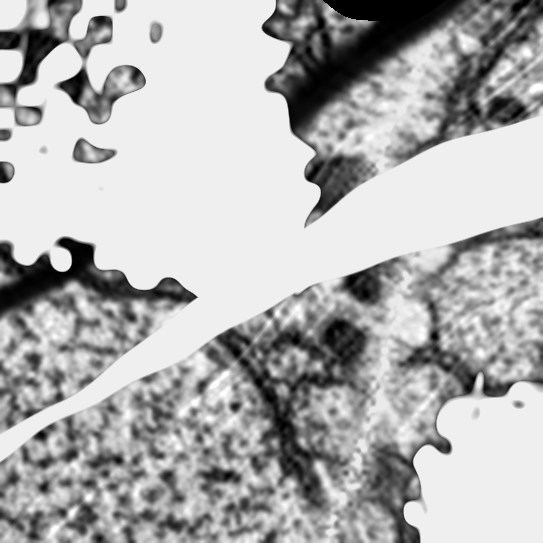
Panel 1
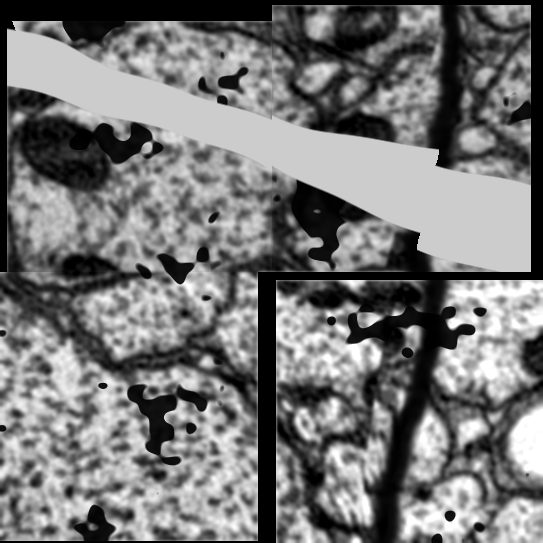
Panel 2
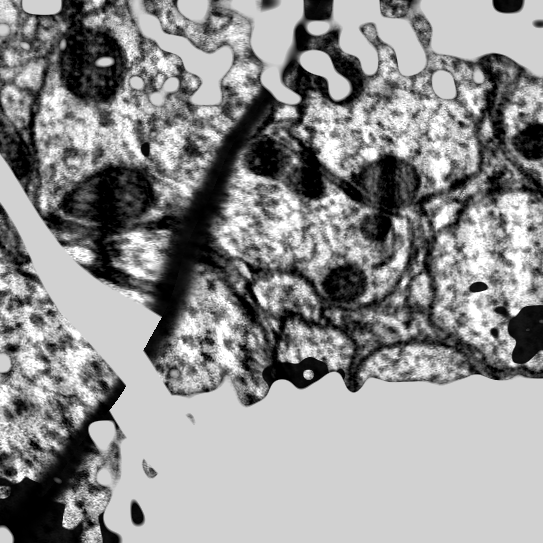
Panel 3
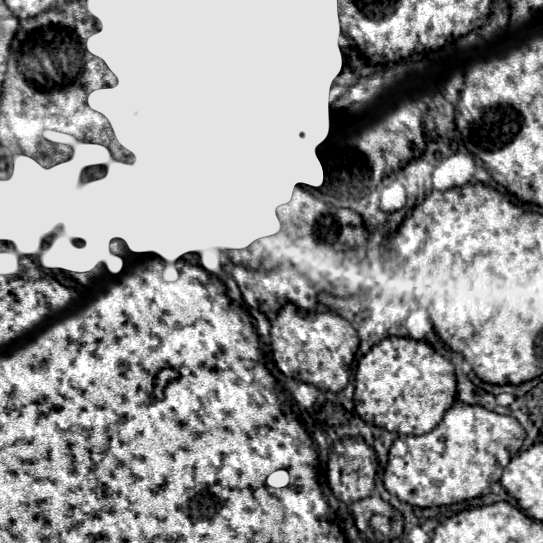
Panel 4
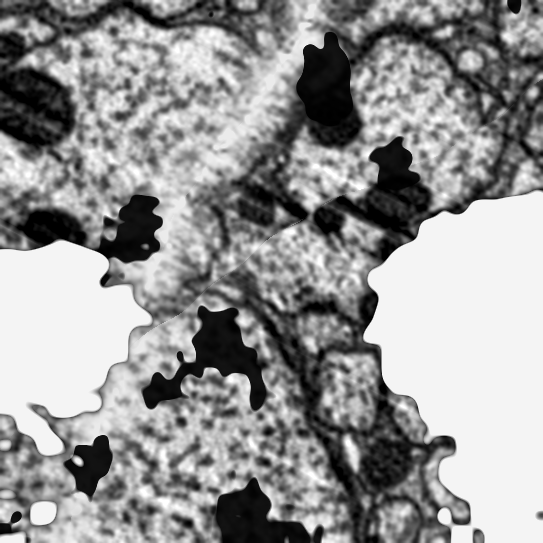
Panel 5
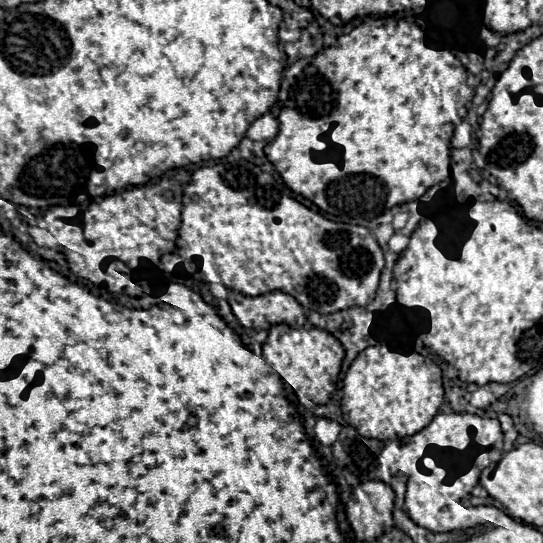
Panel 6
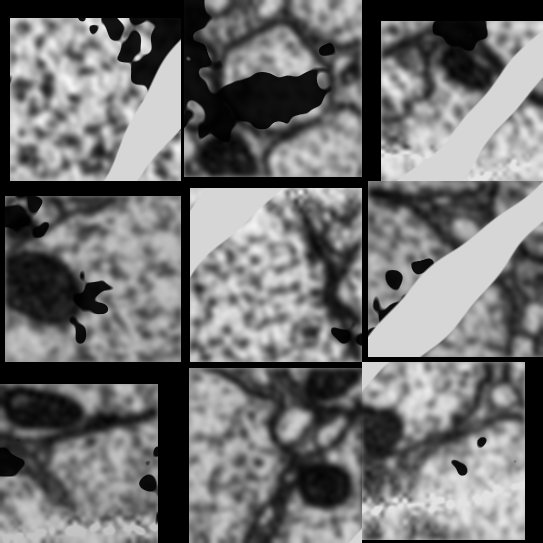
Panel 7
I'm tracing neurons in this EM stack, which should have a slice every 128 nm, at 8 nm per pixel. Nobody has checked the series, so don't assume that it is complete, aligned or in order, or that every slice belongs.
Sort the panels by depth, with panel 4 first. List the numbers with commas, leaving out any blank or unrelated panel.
4, 6, 3, 1, 5, 2, 7

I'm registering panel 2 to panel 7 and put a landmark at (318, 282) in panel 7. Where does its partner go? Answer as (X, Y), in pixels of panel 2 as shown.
(300, 488)

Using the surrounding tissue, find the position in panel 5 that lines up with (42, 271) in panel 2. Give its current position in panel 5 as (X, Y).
(9, 232)

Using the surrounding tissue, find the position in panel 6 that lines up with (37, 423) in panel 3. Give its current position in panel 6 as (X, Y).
(44, 408)

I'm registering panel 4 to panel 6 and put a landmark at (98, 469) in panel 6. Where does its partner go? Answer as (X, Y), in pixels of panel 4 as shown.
(77, 435)

